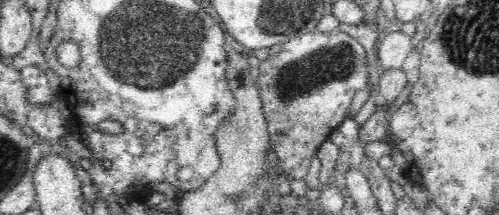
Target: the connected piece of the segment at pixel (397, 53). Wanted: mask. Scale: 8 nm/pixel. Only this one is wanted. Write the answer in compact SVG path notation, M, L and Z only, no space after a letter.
M400 29L397 32L387 32L377 48L379 65L382 71L387 71L401 68L414 46L411 37Z

